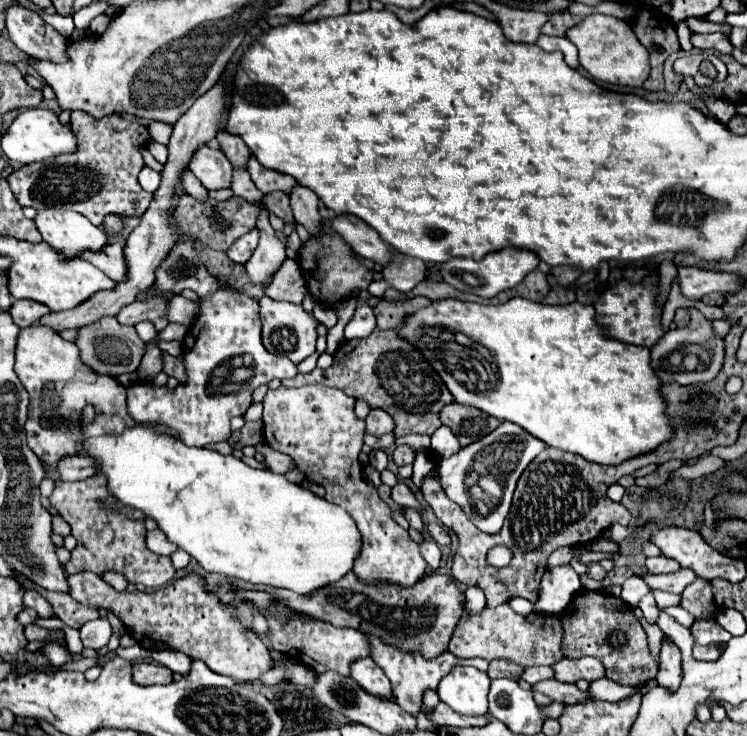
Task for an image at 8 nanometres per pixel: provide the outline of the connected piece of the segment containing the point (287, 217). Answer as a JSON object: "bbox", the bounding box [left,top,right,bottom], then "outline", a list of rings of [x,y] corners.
{"bbox":[264,192,296,228],"outline":[[[272,192],[272,194],[264,196],[264,204],[266,204],[268,212],[272,212],[272,214],[278,216],[278,218],[282,218],[284,224],[292,224],[292,226],[296,228],[292,210],[290,210],[290,200],[288,200],[286,194],[282,194],[282,192]]]}

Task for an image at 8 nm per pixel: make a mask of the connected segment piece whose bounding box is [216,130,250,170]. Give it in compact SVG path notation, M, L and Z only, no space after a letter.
M222 130L216 138L218 138L220 146L222 146L222 152L224 152L226 158L230 160L230 164L232 164L234 168L244 168L244 170L246 170L248 156L250 156L248 146L246 146L240 138L236 138L236 136L232 136L232 134L224 132L224 130Z

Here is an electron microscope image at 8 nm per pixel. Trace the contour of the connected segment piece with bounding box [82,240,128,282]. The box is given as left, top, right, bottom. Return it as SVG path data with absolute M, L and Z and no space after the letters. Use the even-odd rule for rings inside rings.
M118 240L114 244L108 244L106 248L102 248L100 254L94 252L84 252L84 260L92 262L96 268L100 268L108 278L120 282L124 280L124 276L128 276L128 266L124 260L124 244L126 240Z

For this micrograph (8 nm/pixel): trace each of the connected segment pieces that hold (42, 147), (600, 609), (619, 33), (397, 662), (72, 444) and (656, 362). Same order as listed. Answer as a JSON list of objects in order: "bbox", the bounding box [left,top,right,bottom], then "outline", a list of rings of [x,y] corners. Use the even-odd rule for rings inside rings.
[{"bbox":[2,108,78,164],"outline":[[[34,108],[34,110],[20,112],[12,120],[8,130],[2,134],[2,150],[14,162],[32,164],[32,162],[48,160],[52,156],[76,152],[78,148],[76,148],[76,136],[72,134],[70,126],[62,126],[58,122],[58,116],[52,110],[48,110],[48,108]]]},{"bbox":[562,590,658,686],"outline":[[[582,590],[564,610],[562,628],[564,628],[562,638],[564,656],[566,658],[596,656],[610,674],[610,680],[614,682],[620,682],[624,686],[638,686],[654,678],[658,672],[658,664],[648,648],[646,632],[640,620],[634,616],[632,608],[622,598]]]},{"bbox":[568,14,650,88],"outline":[[[604,14],[586,16],[580,24],[568,30],[568,40],[578,48],[582,68],[600,82],[640,88],[650,76],[648,50],[638,42],[636,34],[632,32],[632,26],[624,20]]]},{"bbox":[370,636,488,716],"outline":[[[370,636],[370,650],[372,650],[372,660],[384,670],[384,674],[388,676],[388,680],[392,682],[392,692],[394,692],[394,702],[406,710],[408,714],[416,716],[422,710],[422,696],[426,690],[436,690],[440,680],[454,668],[454,664],[460,666],[476,666],[478,670],[488,670],[488,660],[484,658],[456,658],[450,652],[444,652],[442,656],[434,658],[434,660],[424,660],[420,654],[404,654],[394,646],[386,646],[382,644],[378,638]]]},{"bbox":[16,324,134,468],"outline":[[[32,324],[20,330],[16,344],[16,374],[30,394],[30,414],[26,422],[28,446],[48,468],[56,464],[60,456],[80,454],[80,444],[84,440],[120,434],[134,424],[126,410],[126,388],[112,376],[100,376],[86,368],[76,344],[66,342],[46,326],[40,328],[40,324]],[[86,406],[92,406],[96,412],[92,424],[82,424],[80,420]]]},{"bbox":[652,308,724,386],"outline":[[[692,308],[690,312],[692,312],[690,326],[670,330],[652,348],[652,368],[660,376],[662,382],[678,382],[684,386],[708,382],[718,376],[718,372],[724,364],[724,338],[714,334],[712,322],[706,320],[698,310]],[[708,348],[710,348],[710,356],[708,356]]]}]

